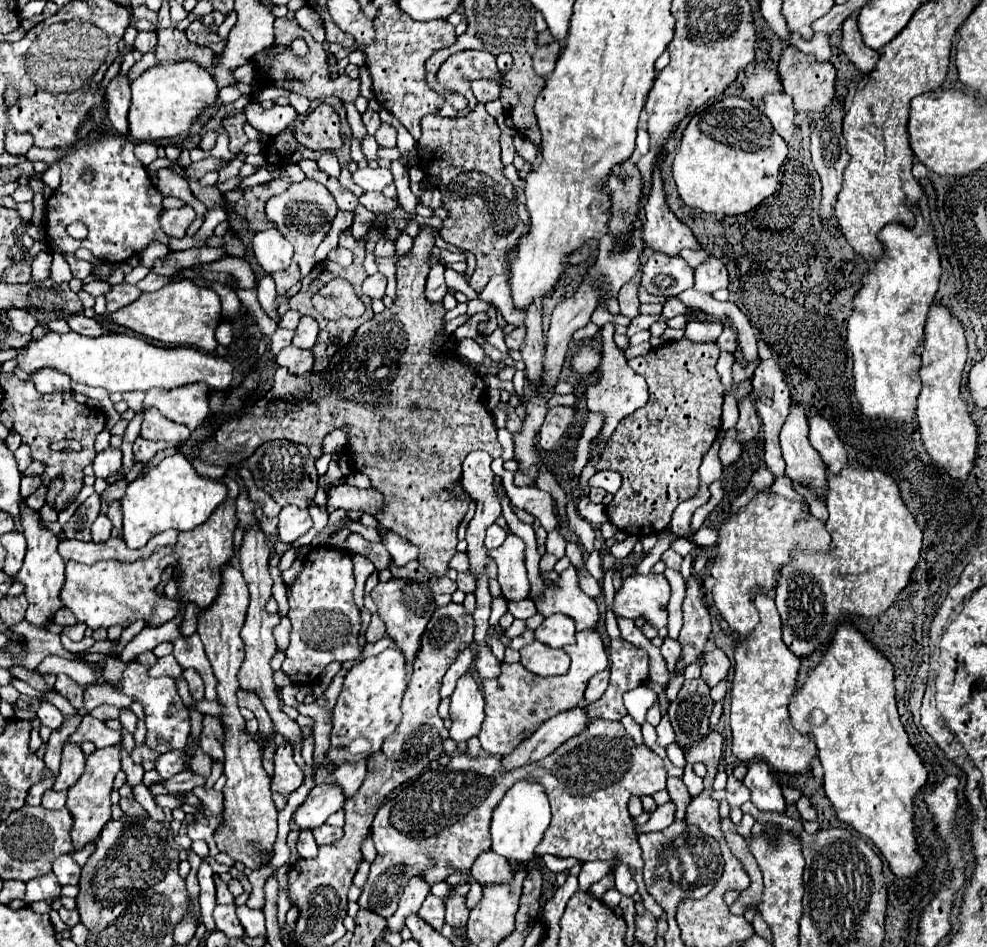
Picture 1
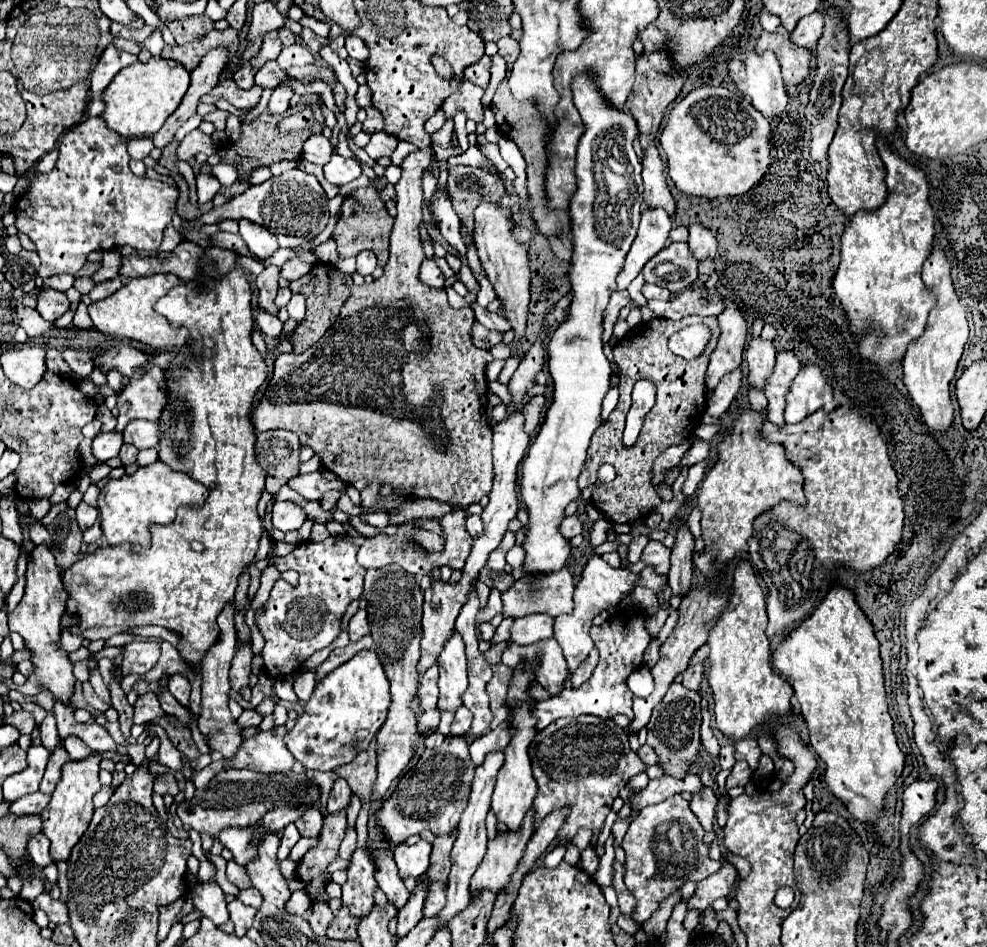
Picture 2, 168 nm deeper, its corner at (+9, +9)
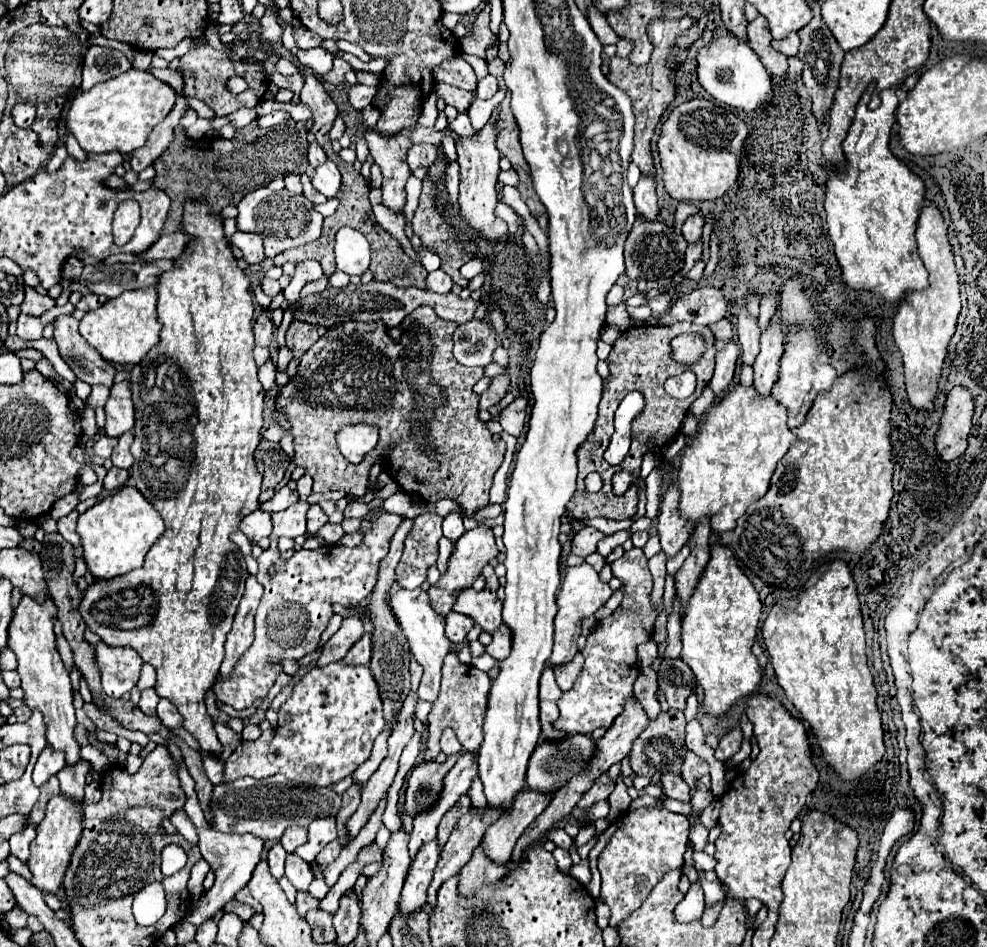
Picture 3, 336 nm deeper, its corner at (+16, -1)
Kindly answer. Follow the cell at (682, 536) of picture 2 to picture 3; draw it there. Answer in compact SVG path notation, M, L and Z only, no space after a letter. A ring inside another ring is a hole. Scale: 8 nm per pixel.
M672 482L664 488L662 500L660 500L660 512L658 512L658 534L660 534L660 544L662 550L668 556L674 556L680 552L680 548L688 542L690 538L690 528L688 520L682 518L678 510L678 500L680 500L680 490Z

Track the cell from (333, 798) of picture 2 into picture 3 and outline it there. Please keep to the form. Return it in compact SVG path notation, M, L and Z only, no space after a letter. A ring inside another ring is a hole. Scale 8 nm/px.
M318 818L308 826L308 840L306 844L298 846L296 854L306 860L308 864L312 864L318 856L318 852L332 840L336 840L336 820L334 818Z

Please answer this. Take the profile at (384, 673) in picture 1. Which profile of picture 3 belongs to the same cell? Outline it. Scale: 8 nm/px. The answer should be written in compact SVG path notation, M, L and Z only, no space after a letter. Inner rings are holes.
M342 660L328 666L314 666L292 688L290 698L278 710L278 726L270 742L268 760L292 782L312 786L334 786L342 778L350 776L360 764L370 758L372 742L384 728L382 700L376 680L368 666L348 666Z

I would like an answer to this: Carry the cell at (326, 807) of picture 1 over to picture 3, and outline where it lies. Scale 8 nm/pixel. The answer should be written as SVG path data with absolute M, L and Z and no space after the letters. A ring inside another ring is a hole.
M166 740L166 746L168 746L168 752L170 752L170 756L174 758L174 762L176 762L176 764L180 762L180 764L178 764L178 774L180 774L182 788L184 788L186 794L188 794L188 800L186 800L184 810L186 810L188 818L192 820L192 824L196 826L196 832L198 832L198 848L200 848L200 852L202 852L202 858L210 864L210 870L212 870L214 876L216 876L214 886L204 892L204 896L194 904L194 908L192 908L190 914L186 916L186 920L198 928L202 922L206 922L208 918L212 918L218 910L222 910L224 904L230 902L230 900L234 898L234 894L236 894L238 890L242 890L242 888L250 882L252 870L254 870L254 866L256 866L256 864L260 862L260 858L262 858L264 840L262 840L262 838L256 838L256 836L252 836L252 834L242 834L242 836L240 836L240 834L224 834L224 832L218 832L218 830L210 828L208 822L206 822L206 818L204 818L204 812L202 812L202 808L200 808L200 804L198 804L198 798L196 798L196 792L194 792L194 782L192 782L192 778L190 778L186 766L184 766L180 748L178 748L174 742L168 742L168 740Z

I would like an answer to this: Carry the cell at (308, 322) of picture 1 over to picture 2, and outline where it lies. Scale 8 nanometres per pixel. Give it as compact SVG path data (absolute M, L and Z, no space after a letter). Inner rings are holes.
M293 294L291 302L287 304L287 312L289 312L289 318L293 318L297 324L301 324L303 316L305 316L305 296Z

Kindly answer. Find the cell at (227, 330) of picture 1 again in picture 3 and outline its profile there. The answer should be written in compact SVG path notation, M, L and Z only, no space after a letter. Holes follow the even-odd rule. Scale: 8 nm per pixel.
M128 382L114 384L110 390L110 398L106 402L106 434L120 436L134 426L134 406L130 398Z

